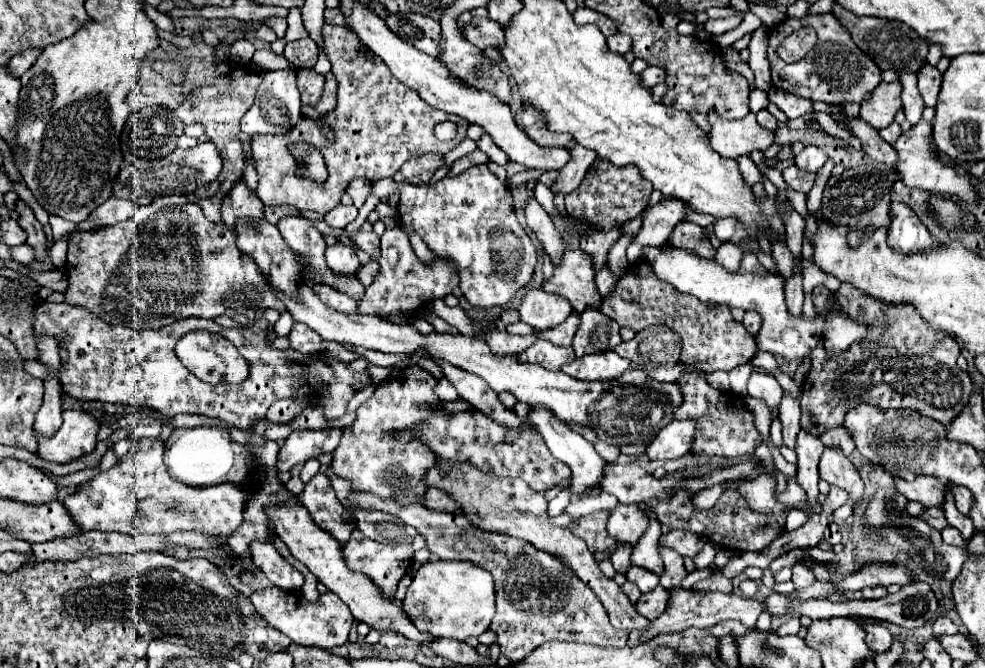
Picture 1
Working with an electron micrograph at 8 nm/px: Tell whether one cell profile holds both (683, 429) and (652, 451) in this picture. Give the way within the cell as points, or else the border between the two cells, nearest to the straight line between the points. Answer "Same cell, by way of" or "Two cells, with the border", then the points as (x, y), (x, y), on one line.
Same cell, by way of (668, 440)

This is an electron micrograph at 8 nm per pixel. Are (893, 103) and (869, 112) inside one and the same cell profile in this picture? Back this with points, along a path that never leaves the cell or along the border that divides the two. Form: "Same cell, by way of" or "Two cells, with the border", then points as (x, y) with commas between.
Same cell, by way of (881, 112)

